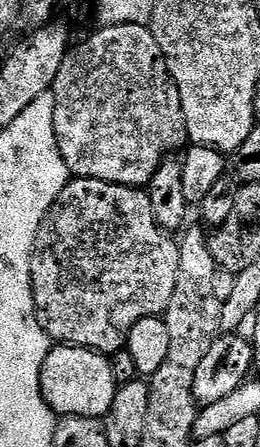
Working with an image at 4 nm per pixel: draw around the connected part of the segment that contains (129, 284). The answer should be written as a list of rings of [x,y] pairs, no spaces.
[[[73,177],[45,214],[45,220],[39,225],[39,233],[35,233],[33,252],[29,258],[29,272],[31,273],[37,320],[41,328],[49,334],[50,340],[57,345],[86,347],[88,351],[97,351],[100,355],[113,357],[117,350],[120,352],[124,348],[125,342],[129,340],[129,331],[136,323],[144,319],[164,316],[167,305],[171,301],[171,293],[175,293],[175,277],[179,277],[179,243],[176,238],[162,231],[161,226],[155,221],[151,213],[148,190],[124,187],[107,181]]]

